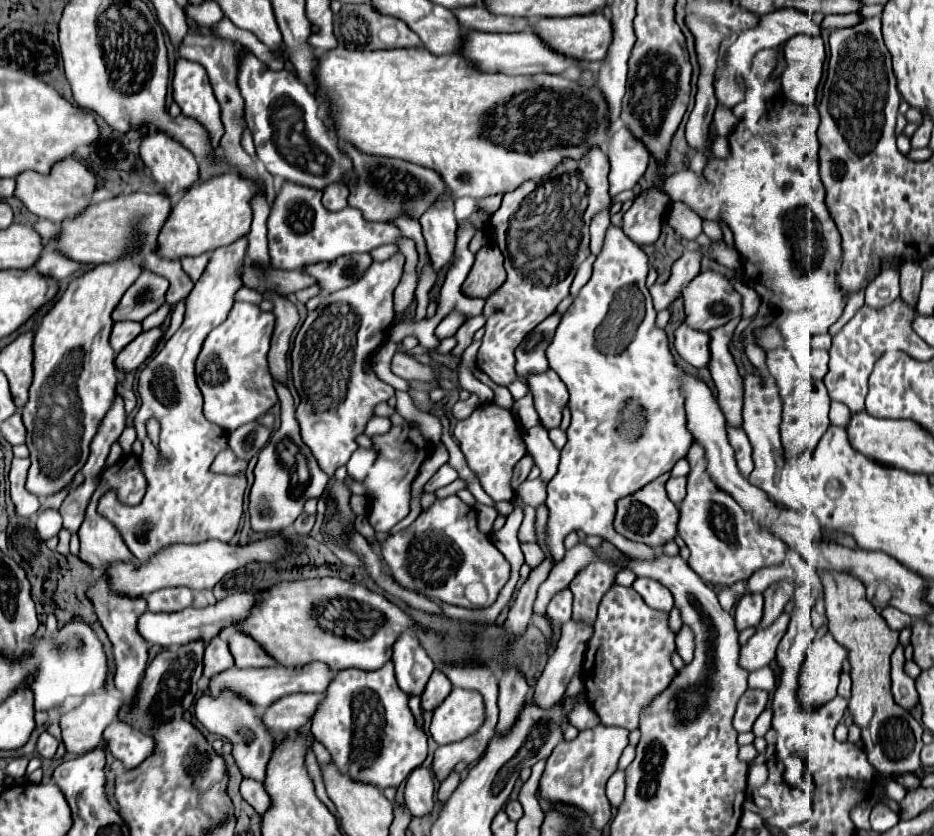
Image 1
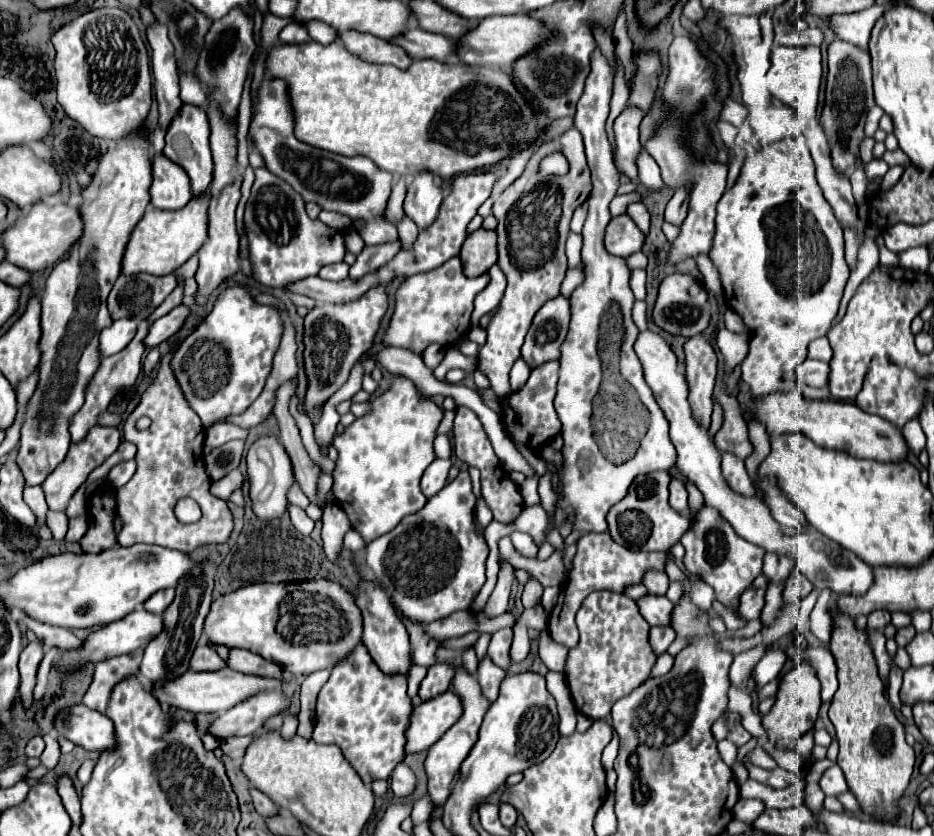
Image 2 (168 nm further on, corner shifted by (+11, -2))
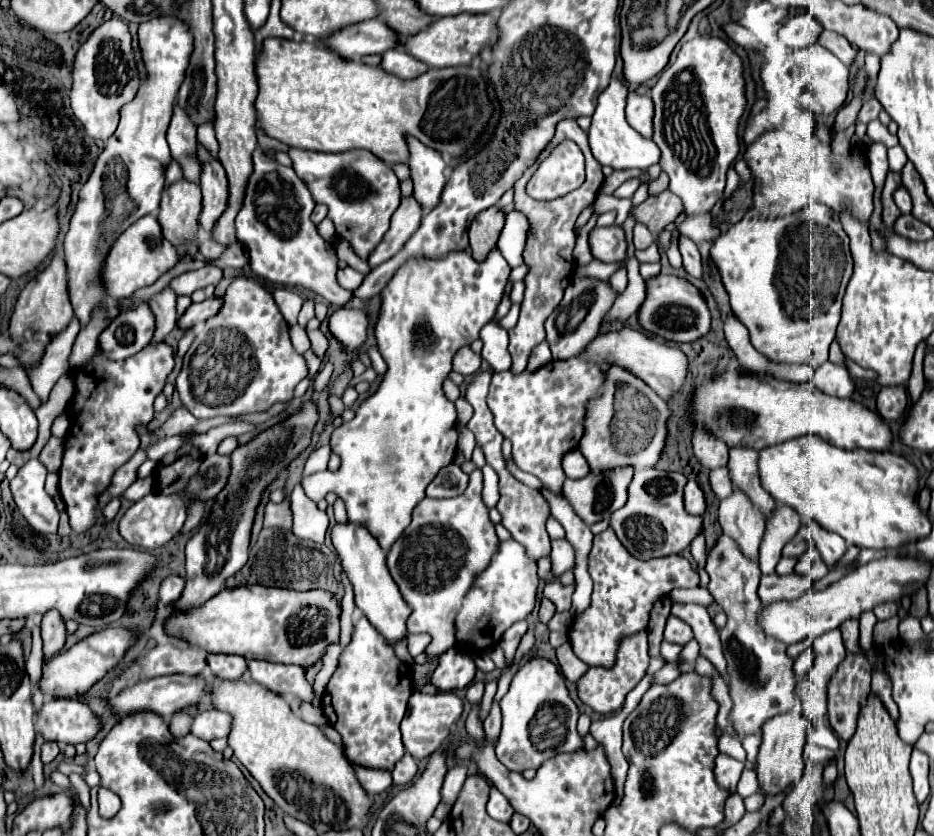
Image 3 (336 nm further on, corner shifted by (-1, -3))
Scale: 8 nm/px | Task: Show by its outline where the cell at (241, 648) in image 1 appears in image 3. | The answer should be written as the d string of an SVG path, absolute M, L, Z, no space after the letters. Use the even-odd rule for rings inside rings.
M252 659L248 661L248 671L252 679L274 693L294 695L302 701L312 701L312 685L304 677L304 669L298 665L278 665L268 661Z

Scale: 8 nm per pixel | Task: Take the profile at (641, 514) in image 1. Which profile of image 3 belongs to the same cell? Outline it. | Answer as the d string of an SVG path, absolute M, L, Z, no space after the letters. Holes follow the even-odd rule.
M638 469L634 473L634 479L628 485L626 505L614 511L610 519L610 527L618 535L620 543L634 557L646 561L652 557L682 553L700 533L702 517L696 515L702 515L706 509L704 493L696 481L688 481L688 485L686 487L684 485L686 477L682 473L660 471L660 469ZM682 491L684 491L684 503L682 503Z

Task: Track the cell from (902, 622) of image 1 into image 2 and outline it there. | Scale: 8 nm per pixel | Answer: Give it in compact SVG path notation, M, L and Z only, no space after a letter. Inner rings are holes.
M874 610L868 614L868 628L880 628L884 630L890 624L890 612L886 610Z

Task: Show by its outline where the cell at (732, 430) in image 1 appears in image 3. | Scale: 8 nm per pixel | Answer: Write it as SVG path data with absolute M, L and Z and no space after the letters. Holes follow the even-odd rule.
M734 489L730 497L722 499L718 521L722 525L722 531L738 541L744 555L758 559L758 547L764 535L764 513L758 511L746 493Z

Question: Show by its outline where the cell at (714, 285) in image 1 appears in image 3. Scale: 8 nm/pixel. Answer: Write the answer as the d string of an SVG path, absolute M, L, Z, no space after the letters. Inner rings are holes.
M658 275L646 281L646 299L638 315L642 327L666 341L696 341L710 331L710 309L702 293L686 279L674 275Z

